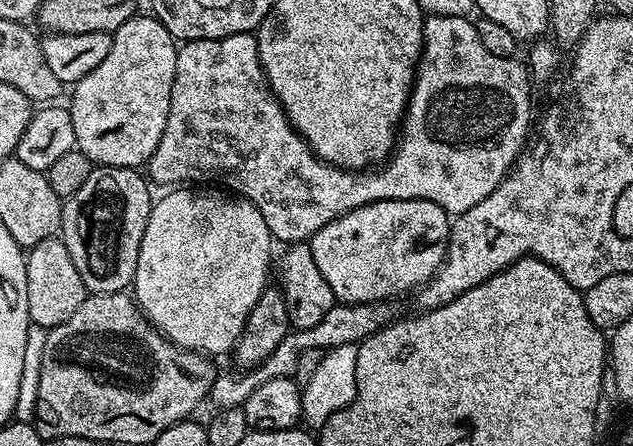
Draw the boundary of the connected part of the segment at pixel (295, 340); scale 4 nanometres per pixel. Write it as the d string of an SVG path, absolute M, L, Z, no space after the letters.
M388 301L333 305L330 313L326 313L326 317L322 317L312 328L296 329L289 333L280 342L278 349L274 349L274 353L270 353L270 357L266 357L264 363L259 363L256 367L236 373L240 375L217 374L216 380L212 382L210 399L216 402L215 406L217 408L241 406L246 401L246 397L250 397L250 393L254 393L254 389L258 389L258 385L262 385L271 379L292 377L295 373L295 366L298 365L298 357L302 353L306 353L306 349L322 349L327 352L329 347L337 347L347 343L359 344L367 339L369 335L373 335L375 331L388 326L394 319L392 305Z

